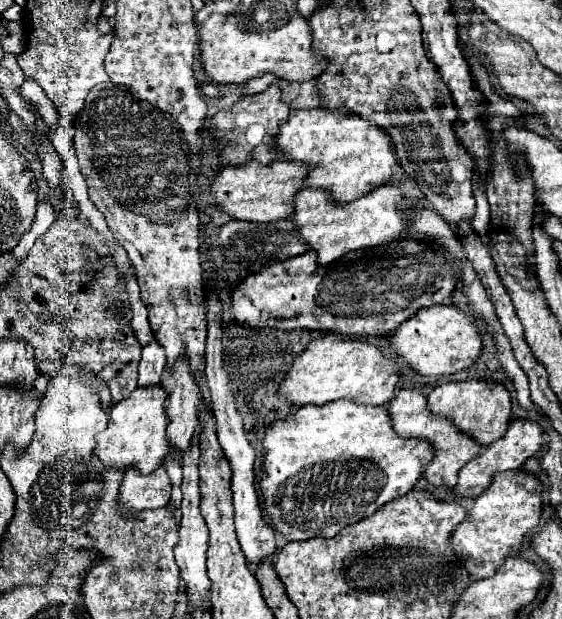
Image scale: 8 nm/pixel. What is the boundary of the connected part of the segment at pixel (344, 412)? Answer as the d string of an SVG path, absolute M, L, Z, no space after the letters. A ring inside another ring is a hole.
M337 399L337 401L325 403L325 405L303 405L303 407L299 407L287 419L275 421L273 425L267 427L265 439L263 439L263 449L265 449L265 455L263 455L263 477L259 479L259 487L261 487L261 495L263 495L263 511L271 519L271 527L275 531L279 531L287 541L305 541L305 539L313 539L313 537L331 539L343 527L353 525L353 523L373 515L387 501L393 501L393 499L403 497L405 493L409 493L415 487L415 483L419 481L419 477L423 475L425 463L429 463L431 455L433 455L431 445L427 441L423 441L423 439L403 439L403 437L399 437L393 431L387 407L381 407L381 405L377 405L377 407L373 407L373 405L357 405L357 403L351 403L349 399Z

